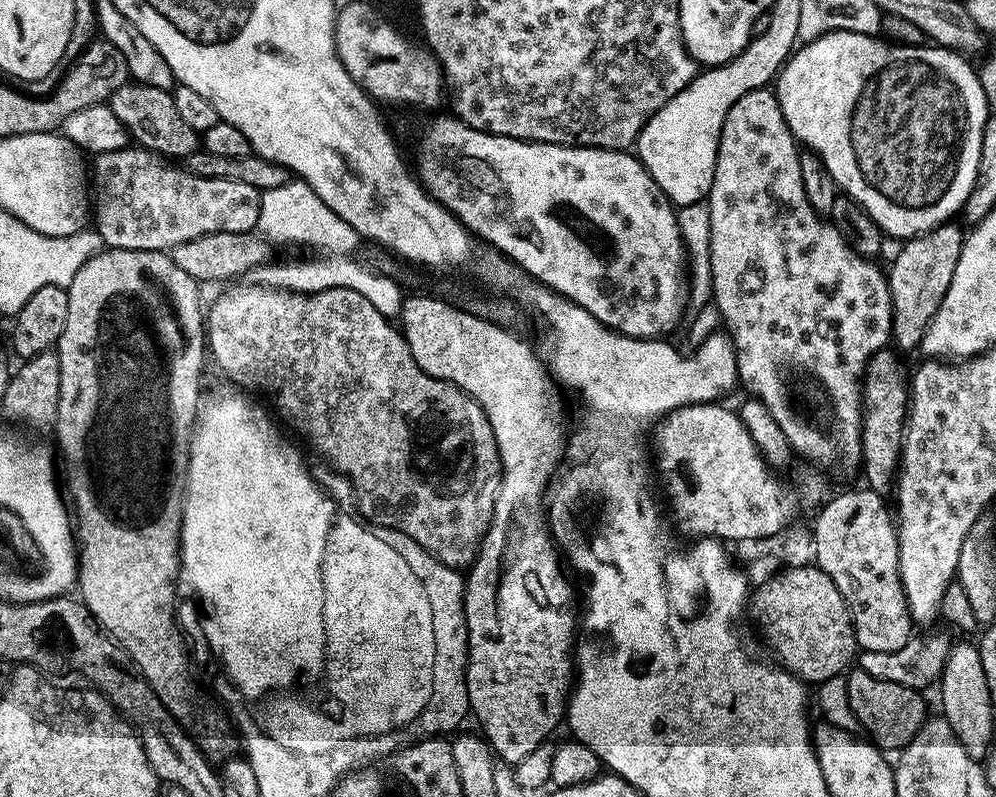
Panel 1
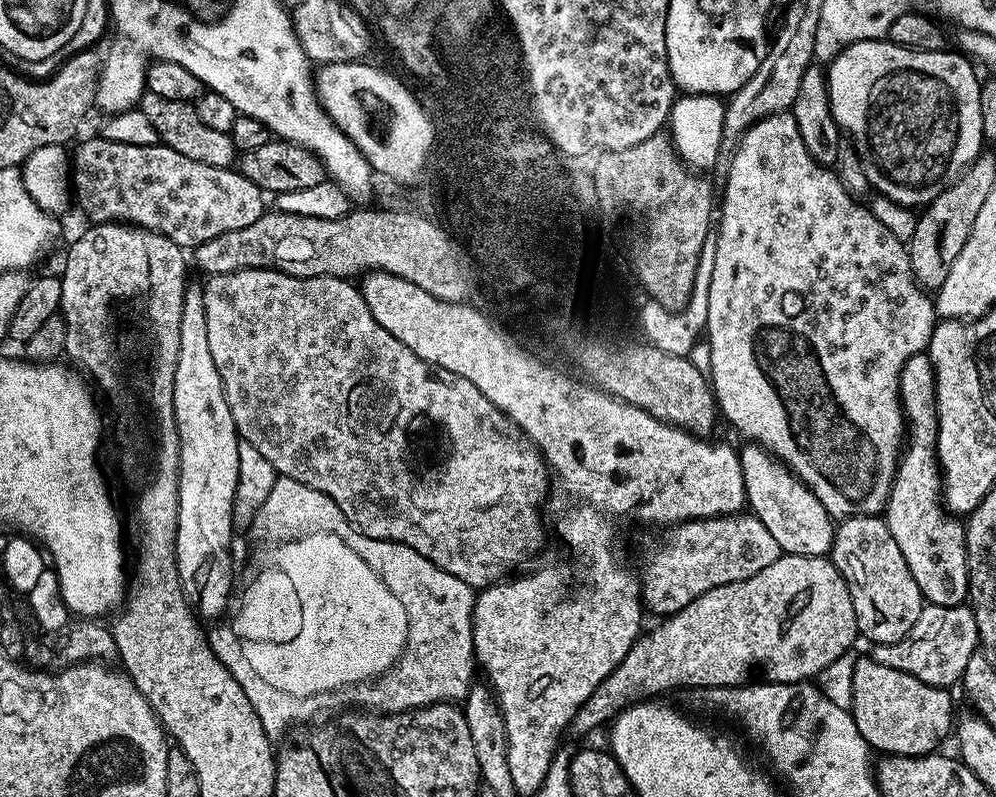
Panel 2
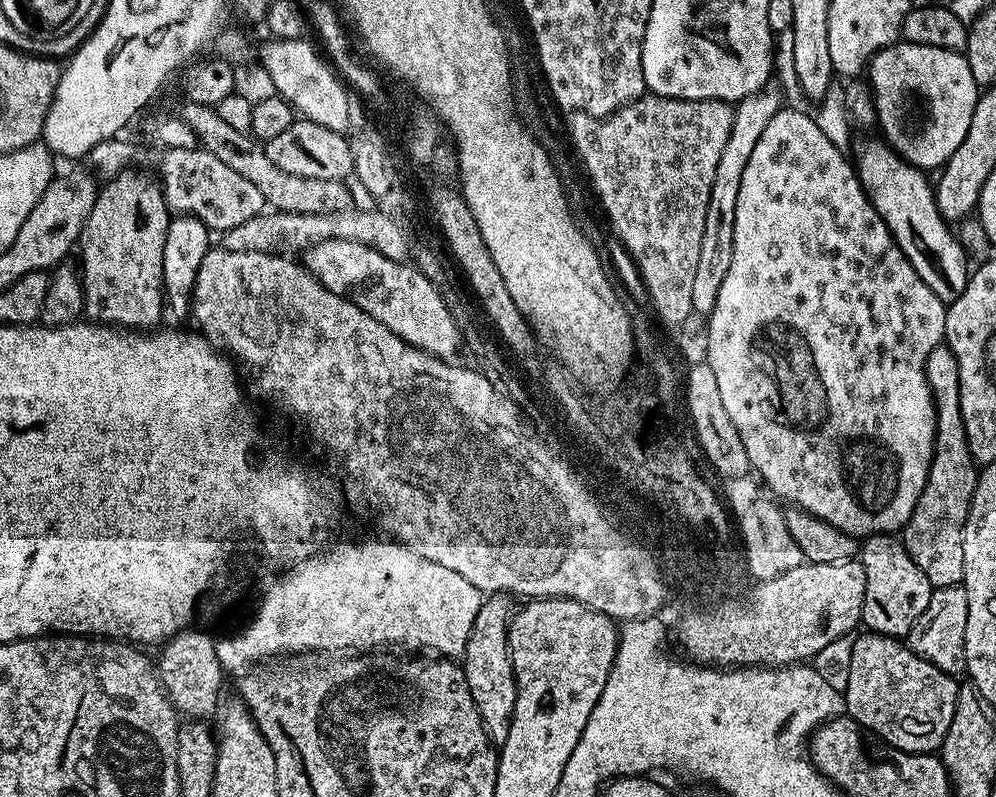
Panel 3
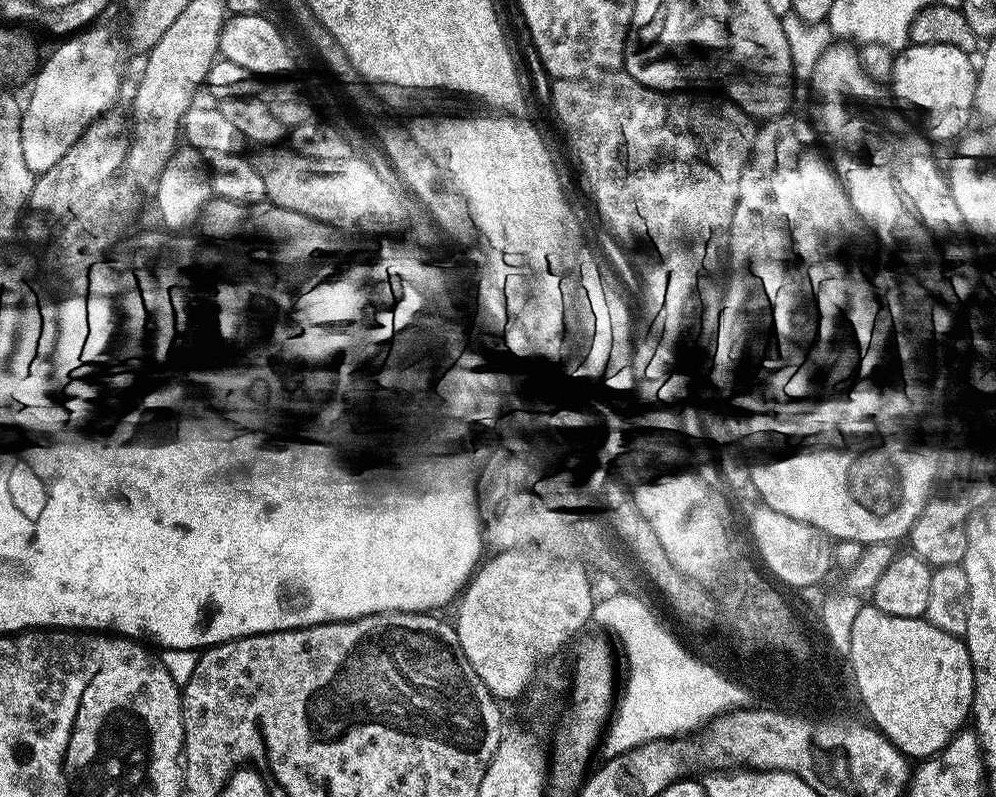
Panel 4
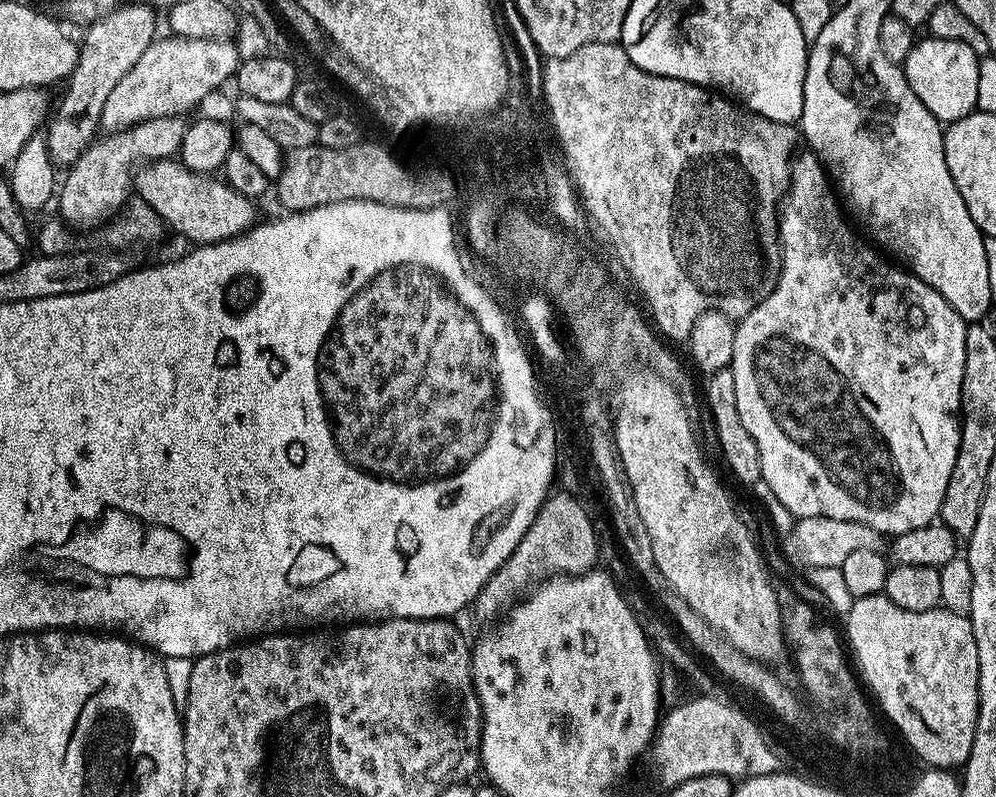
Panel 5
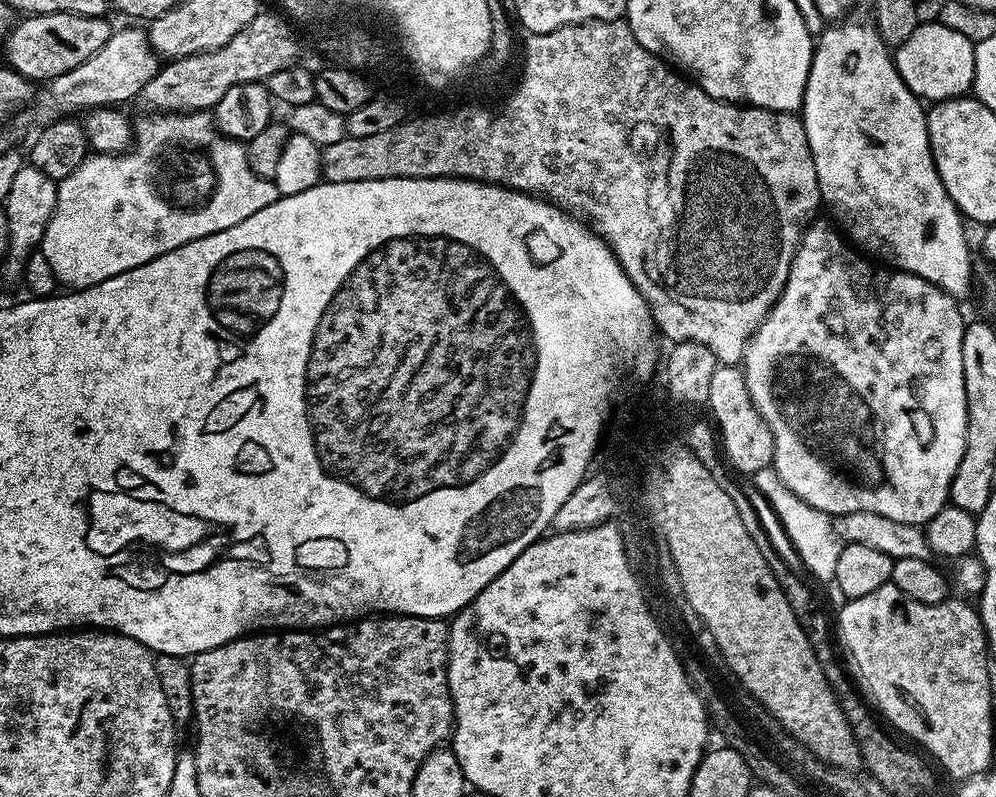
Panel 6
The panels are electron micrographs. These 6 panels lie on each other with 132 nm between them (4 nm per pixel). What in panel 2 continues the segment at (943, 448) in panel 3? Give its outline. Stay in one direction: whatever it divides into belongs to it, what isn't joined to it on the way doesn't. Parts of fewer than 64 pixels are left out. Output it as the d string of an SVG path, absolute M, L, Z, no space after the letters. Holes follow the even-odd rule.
M927 351L914 354L902 366L900 375L900 405L904 408L906 421L906 447L900 458L900 467L896 470L896 481L892 483L892 493L888 499L886 519L890 534L894 534L894 542L898 542L898 550L902 550L902 558L906 558L906 566L910 566L910 574L914 574L914 582L918 582L918 590L925 601L934 606L958 606L969 599L968 595L968 547L966 546L965 525L960 524L955 515L946 511L942 499L942 473L940 459L936 456L938 442L938 414L936 413L936 371Z

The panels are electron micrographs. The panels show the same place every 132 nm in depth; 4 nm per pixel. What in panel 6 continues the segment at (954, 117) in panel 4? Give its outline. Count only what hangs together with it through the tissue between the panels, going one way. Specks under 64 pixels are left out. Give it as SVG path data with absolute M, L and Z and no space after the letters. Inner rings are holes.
M938 22L919 24L914 34L910 34L910 38L895 49L894 59L898 74L921 101L952 100L972 92L975 49L973 40L950 30L950 26L942 26Z

